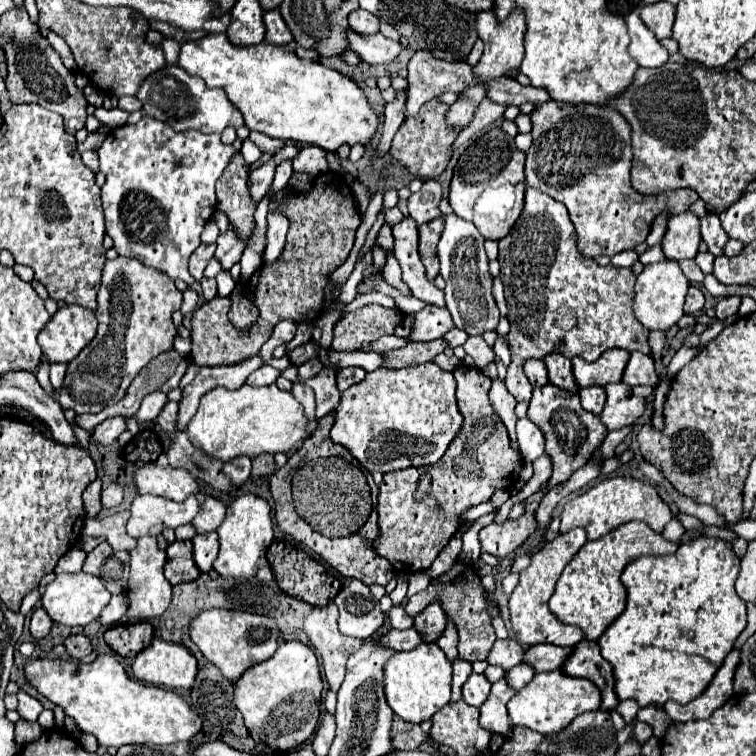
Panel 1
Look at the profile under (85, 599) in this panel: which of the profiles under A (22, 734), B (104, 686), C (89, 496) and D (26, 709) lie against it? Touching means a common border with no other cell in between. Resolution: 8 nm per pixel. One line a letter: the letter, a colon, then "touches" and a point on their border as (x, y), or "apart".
A: apart
B: apart
C: apart
D: apart

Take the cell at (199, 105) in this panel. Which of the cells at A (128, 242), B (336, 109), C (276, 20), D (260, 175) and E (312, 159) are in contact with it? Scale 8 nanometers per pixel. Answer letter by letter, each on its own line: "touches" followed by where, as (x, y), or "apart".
A: touches (180, 131)
B: touches (213, 88)
C: apart
D: apart
E: apart

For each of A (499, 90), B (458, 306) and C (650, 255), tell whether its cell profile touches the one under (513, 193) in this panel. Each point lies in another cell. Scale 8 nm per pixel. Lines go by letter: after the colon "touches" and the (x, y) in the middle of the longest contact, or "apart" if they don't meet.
A: apart
B: touches (470, 221)
C: apart

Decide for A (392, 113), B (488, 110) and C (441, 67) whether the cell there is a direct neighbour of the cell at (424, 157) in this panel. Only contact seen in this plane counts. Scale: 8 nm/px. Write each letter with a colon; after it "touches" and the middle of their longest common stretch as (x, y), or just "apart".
A: touches (394, 135)
B: touches (454, 141)
C: touches (421, 107)

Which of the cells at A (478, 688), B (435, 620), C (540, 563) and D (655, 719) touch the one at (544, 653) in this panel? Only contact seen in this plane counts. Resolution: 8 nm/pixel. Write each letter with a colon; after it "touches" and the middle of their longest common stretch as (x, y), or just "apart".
A: apart
B: apart
C: touches (552, 643)
D: apart

